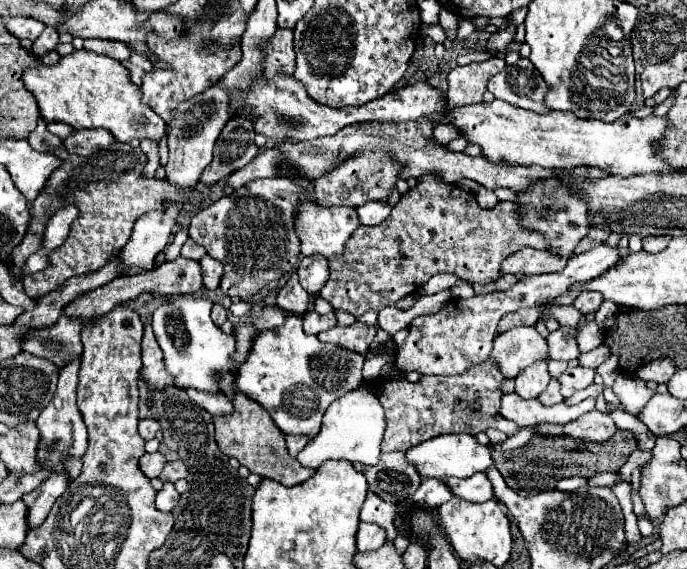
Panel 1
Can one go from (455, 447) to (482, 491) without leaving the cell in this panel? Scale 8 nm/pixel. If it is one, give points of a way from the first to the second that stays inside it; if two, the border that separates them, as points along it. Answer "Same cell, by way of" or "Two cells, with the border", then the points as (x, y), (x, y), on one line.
Two cells, with the border (439, 479), (446, 479), (449, 477), (456, 477), (457, 479), (468, 479), (470, 478), (470, 476), (476, 475), (478, 472), (485, 472)

